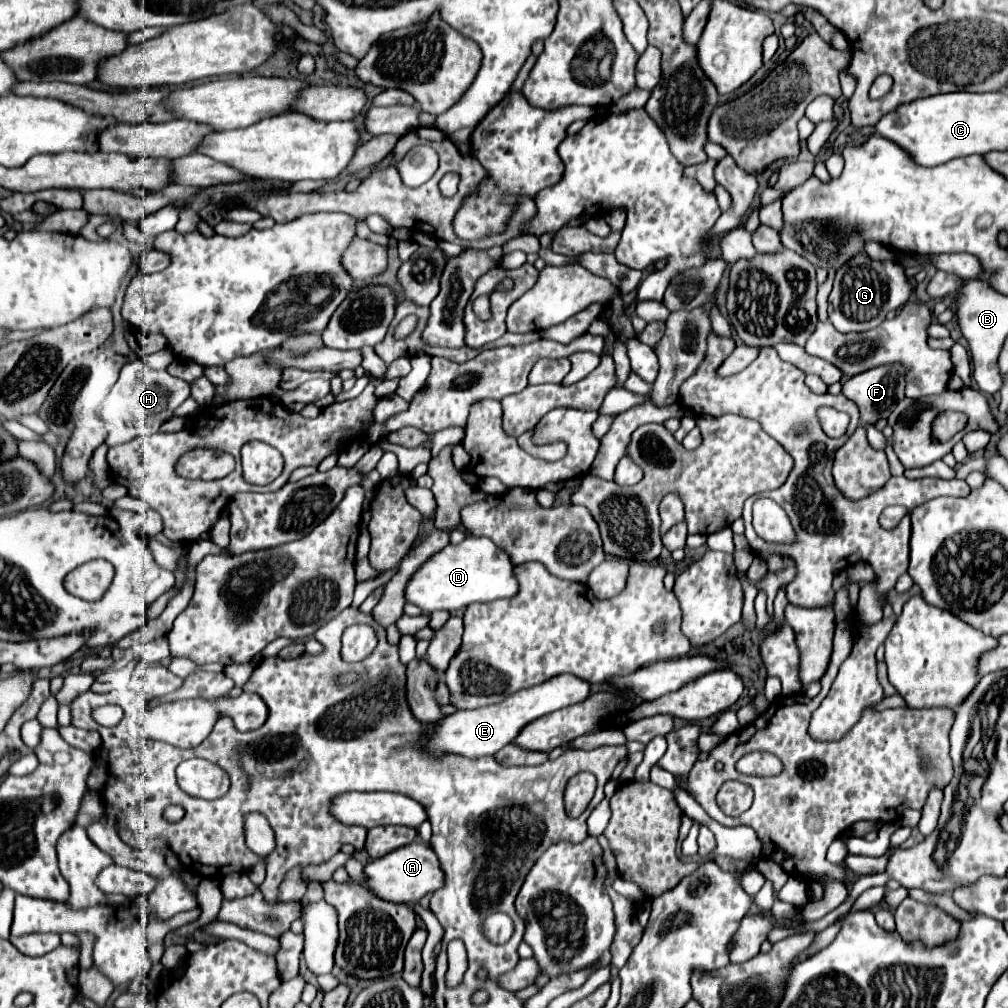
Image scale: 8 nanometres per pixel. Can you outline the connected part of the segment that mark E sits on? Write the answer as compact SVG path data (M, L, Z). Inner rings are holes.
M576 675L552 677L546 683L540 683L528 691L510 695L508 699L504 699L504 703L488 705L488 707L472 709L472 711L456 711L456 713L444 717L442 721L438 721L436 733L430 737L430 749L436 755L460 753L460 755L466 755L472 759L482 757L482 755L494 755L506 743L512 743L516 739L516 735L534 719L540 719L542 715L558 711L560 707L580 703L588 695L590 695L590 685Z

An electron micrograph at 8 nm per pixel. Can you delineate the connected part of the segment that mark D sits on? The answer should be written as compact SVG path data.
M466 537L462 543L448 545L444 547L444 551L438 551L410 579L406 587L406 601L410 603L405 603L404 613L418 616L422 611L424 613L434 613L438 609L458 611L466 609L472 603L512 599L518 595L518 591L520 587L514 575L514 563L510 555L504 549L498 549L488 537Z

